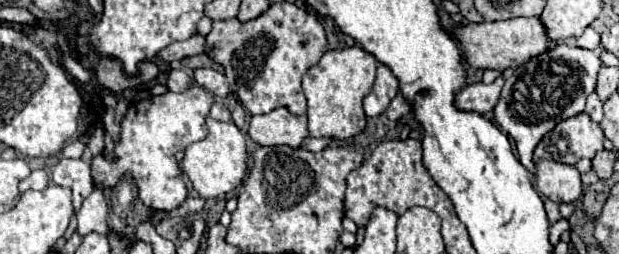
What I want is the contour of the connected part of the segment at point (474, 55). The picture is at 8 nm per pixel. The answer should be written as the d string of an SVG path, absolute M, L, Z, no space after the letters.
M509 18L501 22L481 22L481 24L469 22L467 26L457 26L451 36L461 46L467 62L473 68L481 68L481 70L491 68L499 72L507 68L517 68L523 62L527 62L527 58L541 54L551 46L551 40L547 38L547 30L543 30L539 18Z

